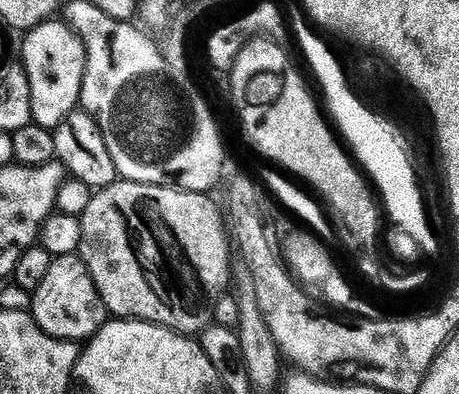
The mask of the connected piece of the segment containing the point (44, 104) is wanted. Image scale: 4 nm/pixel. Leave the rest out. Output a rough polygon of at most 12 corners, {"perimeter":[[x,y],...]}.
{"perimeter":[[53,18],[27,33],[32,119],[77,111],[86,50]]}

